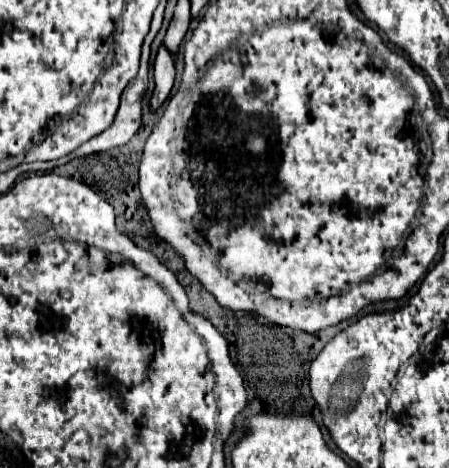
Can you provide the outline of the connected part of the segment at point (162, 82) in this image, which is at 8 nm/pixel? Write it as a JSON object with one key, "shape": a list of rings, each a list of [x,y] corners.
{"shape":[[[163,46],[157,54],[153,74],[155,74],[155,90],[151,94],[149,106],[151,106],[151,110],[157,110],[167,100],[167,96],[173,88],[173,80],[175,80],[175,60],[171,58],[171,54]]]}

